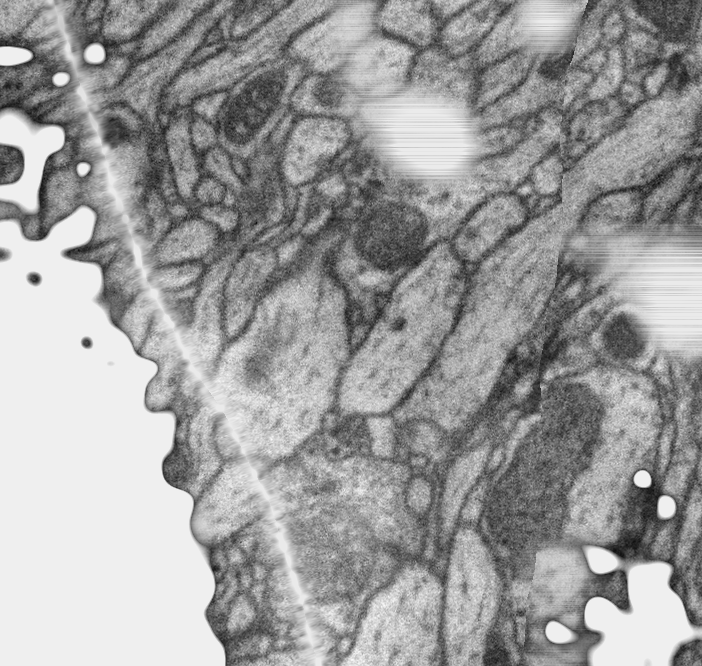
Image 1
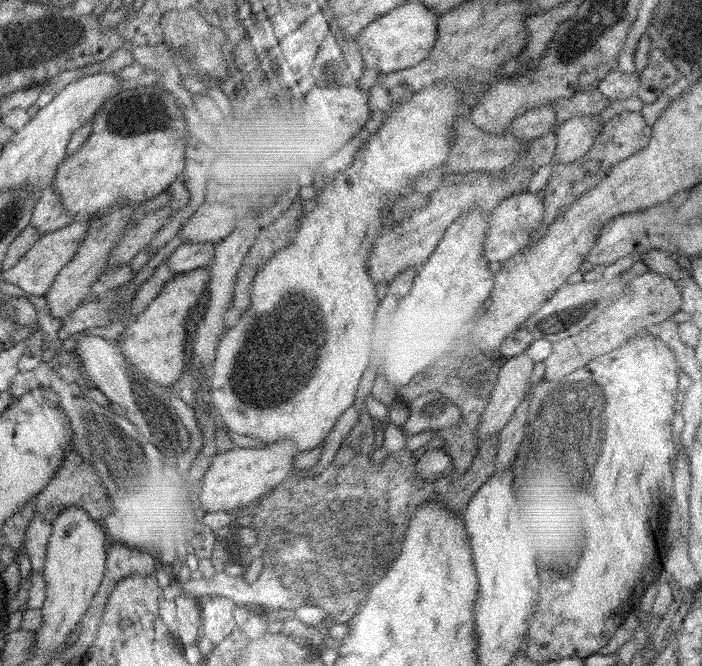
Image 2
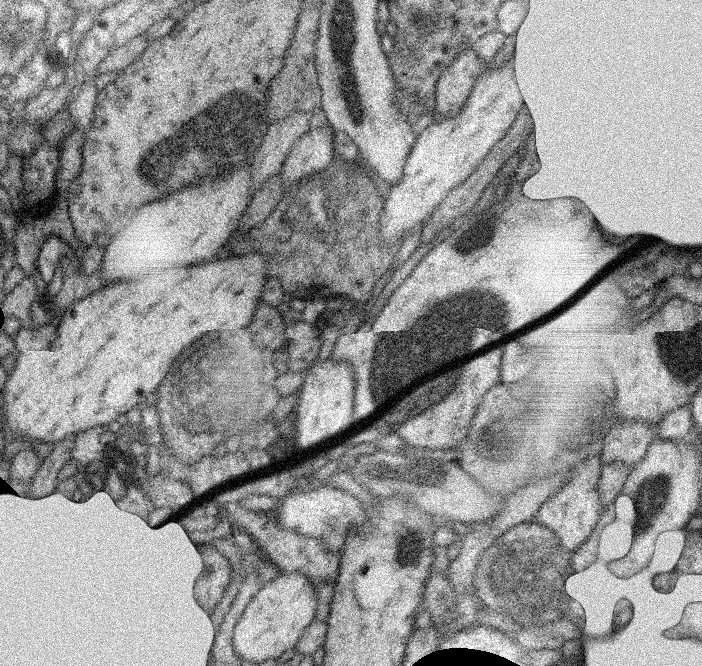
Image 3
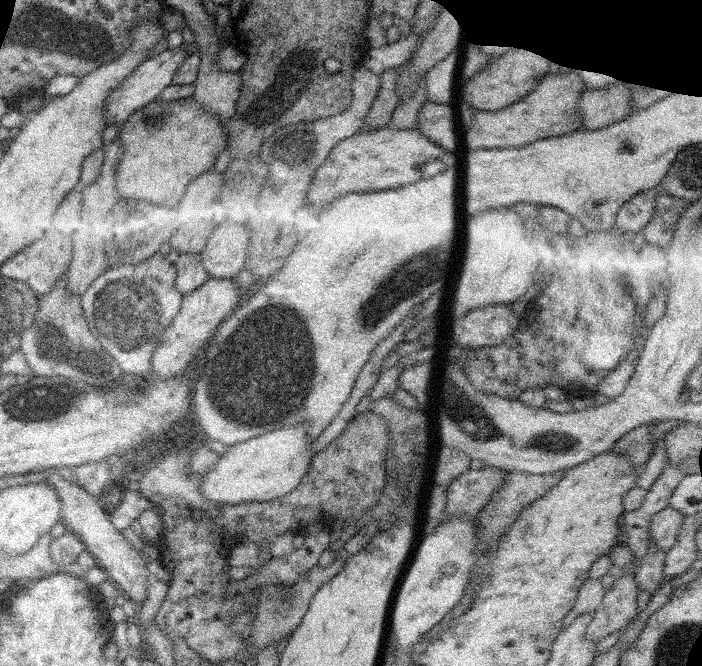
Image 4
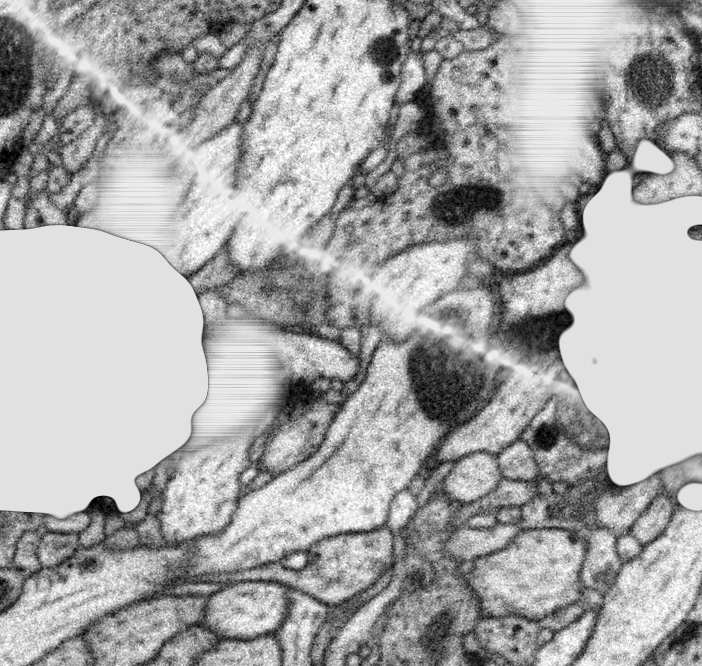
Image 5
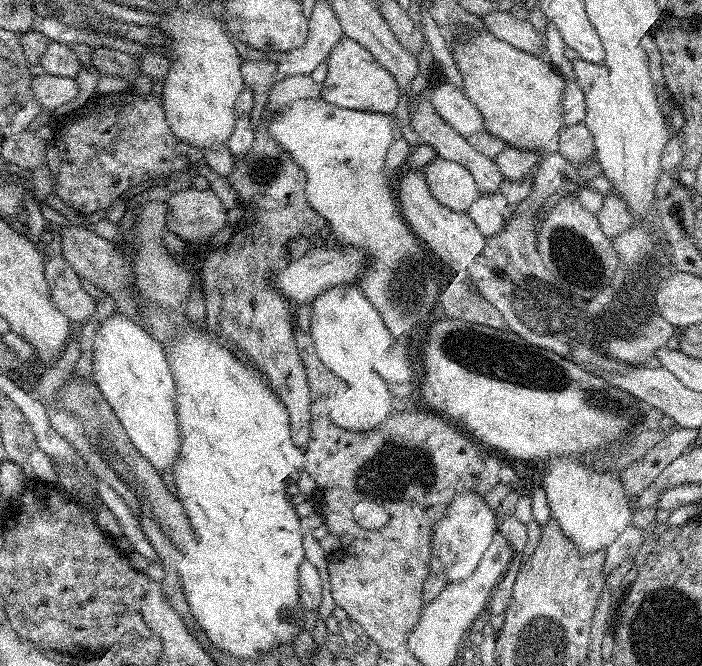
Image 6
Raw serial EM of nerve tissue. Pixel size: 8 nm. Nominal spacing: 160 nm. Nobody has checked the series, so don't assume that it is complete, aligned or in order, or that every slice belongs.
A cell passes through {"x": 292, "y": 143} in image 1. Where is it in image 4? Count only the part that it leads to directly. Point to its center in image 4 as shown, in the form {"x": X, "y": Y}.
{"x": 379, "y": 159}

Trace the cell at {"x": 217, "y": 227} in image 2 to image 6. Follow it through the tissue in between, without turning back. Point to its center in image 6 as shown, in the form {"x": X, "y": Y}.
{"x": 451, "y": 184}

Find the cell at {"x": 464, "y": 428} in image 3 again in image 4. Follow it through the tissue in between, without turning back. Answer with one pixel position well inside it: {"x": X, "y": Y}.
{"x": 203, "y": 309}

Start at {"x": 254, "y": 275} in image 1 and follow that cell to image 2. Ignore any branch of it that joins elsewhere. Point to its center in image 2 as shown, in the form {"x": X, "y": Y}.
{"x": 271, "y": 239}

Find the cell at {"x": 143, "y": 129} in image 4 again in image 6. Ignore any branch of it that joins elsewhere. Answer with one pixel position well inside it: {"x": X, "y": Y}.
{"x": 520, "y": 98}

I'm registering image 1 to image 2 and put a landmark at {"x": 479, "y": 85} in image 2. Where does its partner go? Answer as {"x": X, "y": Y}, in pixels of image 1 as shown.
{"x": 469, "y": 109}

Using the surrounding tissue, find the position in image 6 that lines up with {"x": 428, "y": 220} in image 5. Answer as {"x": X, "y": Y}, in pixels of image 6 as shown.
{"x": 368, "y": 471}

